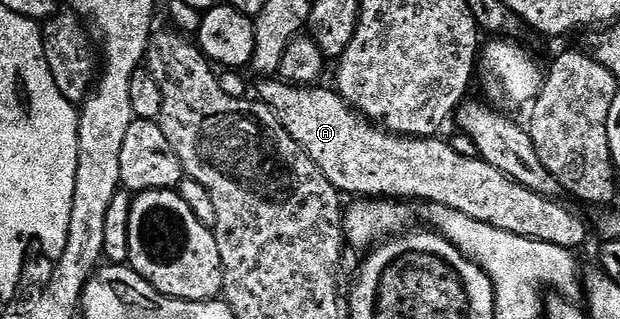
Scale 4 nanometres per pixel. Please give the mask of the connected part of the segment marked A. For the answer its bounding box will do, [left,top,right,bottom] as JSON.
[259,78,590,250]

